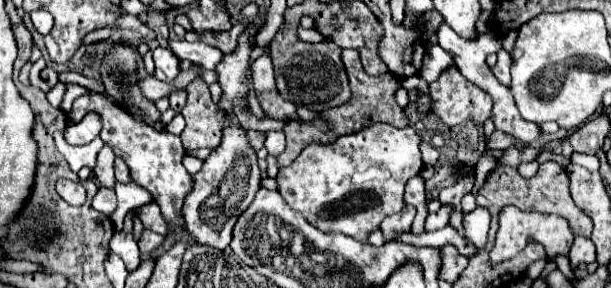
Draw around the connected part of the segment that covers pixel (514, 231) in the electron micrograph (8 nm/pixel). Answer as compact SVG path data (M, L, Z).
M504 207L500 211L500 229L498 229L498 235L496 235L496 245L490 251L490 261L496 265L500 261L512 259L516 253L520 253L525 248L528 237L542 243L548 255L560 255L560 253L566 255L570 251L572 241L574 241L574 233L570 229L570 223L560 215L542 214L536 213L536 211L524 213L516 207Z

